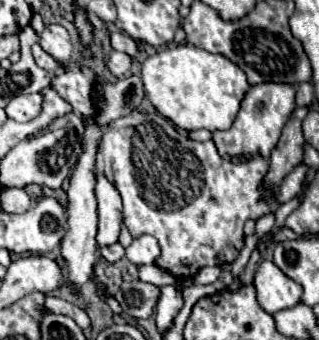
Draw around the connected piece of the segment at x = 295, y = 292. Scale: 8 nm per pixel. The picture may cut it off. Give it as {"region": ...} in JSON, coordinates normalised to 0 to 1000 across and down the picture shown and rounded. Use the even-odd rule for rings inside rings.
{"region":[[[821,768],[796,809],[796,844],[809,868],[809,891],[846,926],[922,903],[940,891],[947,844],[890,809],[859,768]]]}

